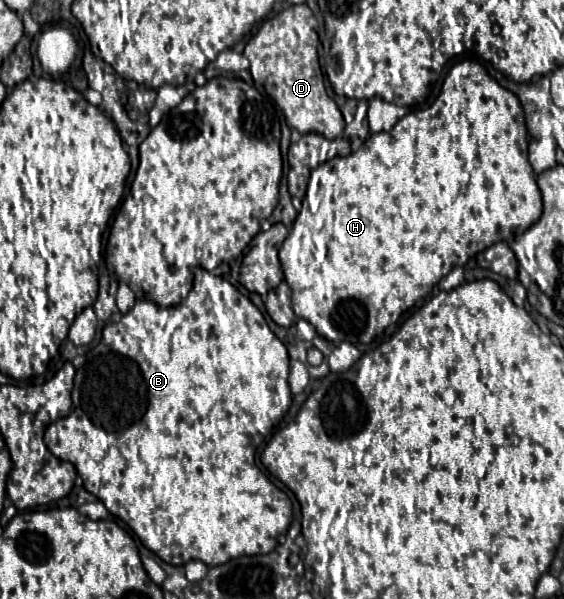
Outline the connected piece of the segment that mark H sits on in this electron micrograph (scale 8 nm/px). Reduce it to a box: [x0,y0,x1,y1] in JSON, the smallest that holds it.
[278,60,542,344]

